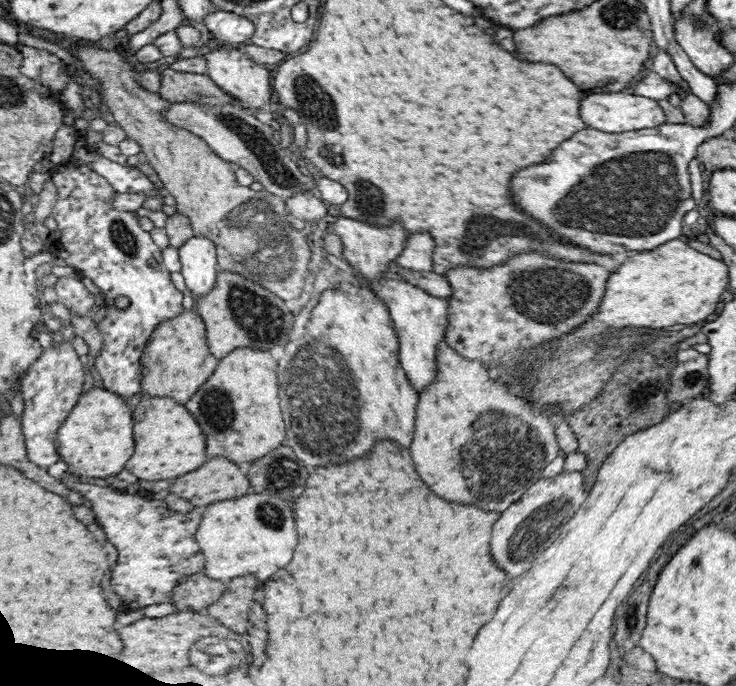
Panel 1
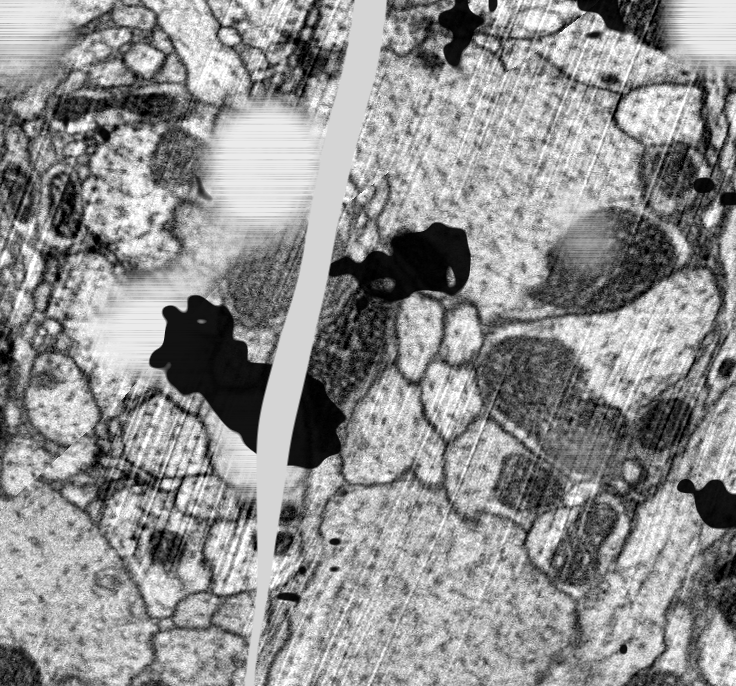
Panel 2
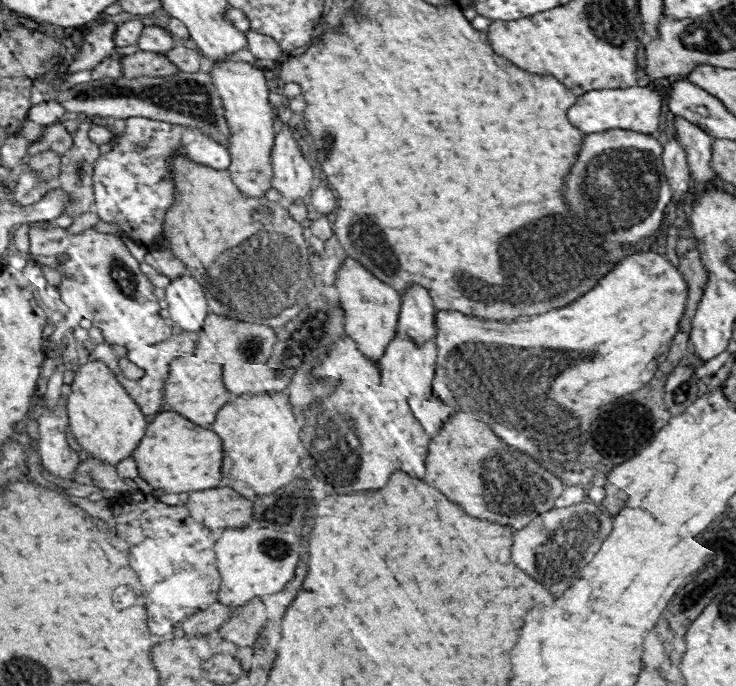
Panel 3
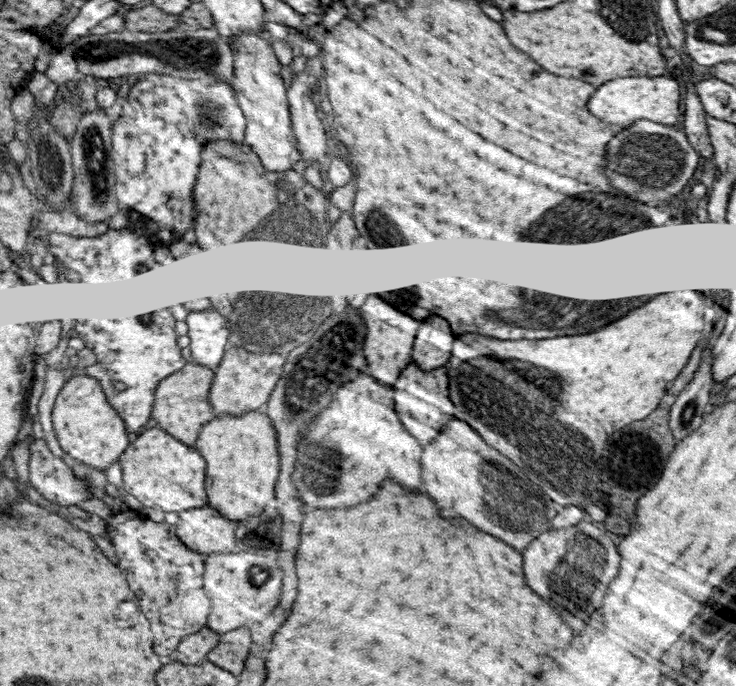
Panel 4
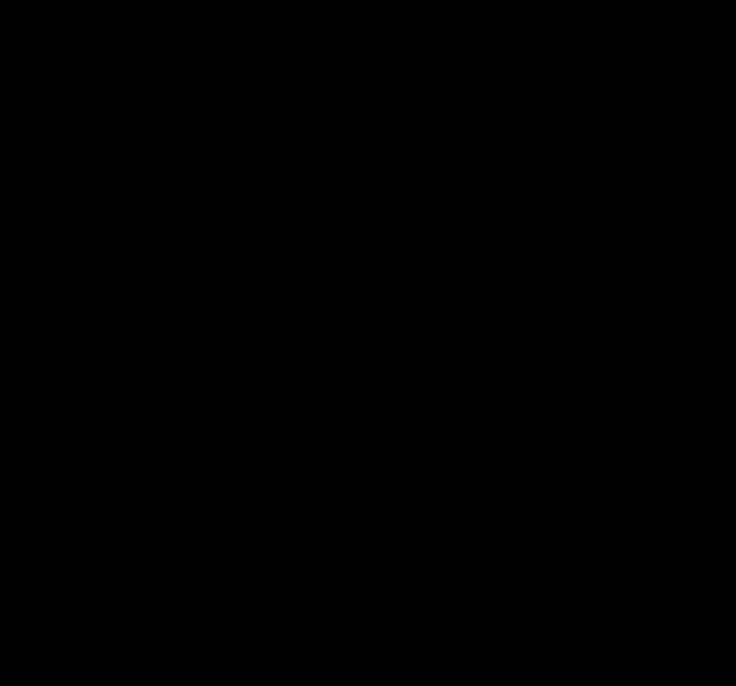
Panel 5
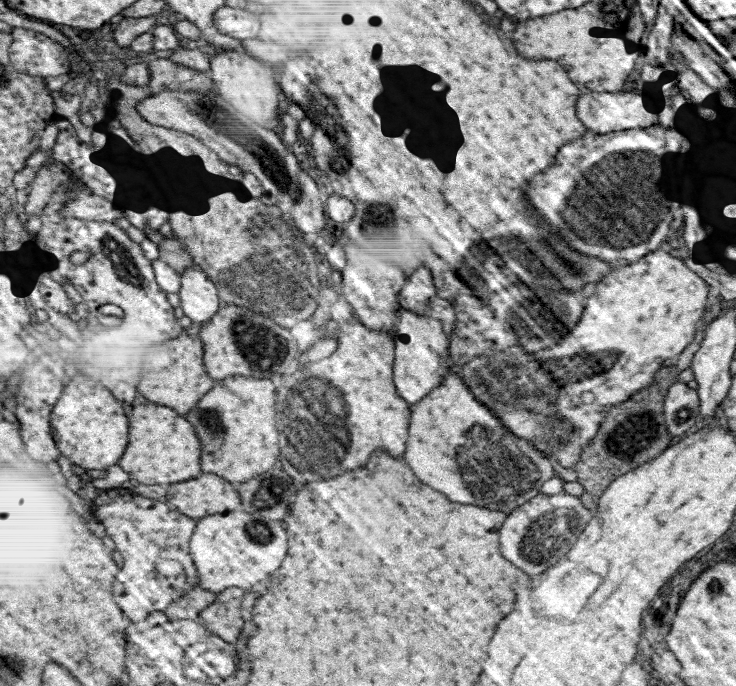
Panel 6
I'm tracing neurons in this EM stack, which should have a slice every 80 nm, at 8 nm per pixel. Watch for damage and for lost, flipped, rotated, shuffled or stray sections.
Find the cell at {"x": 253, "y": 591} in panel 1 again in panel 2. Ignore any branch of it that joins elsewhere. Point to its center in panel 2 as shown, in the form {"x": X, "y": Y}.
{"x": 243, "y": 614}

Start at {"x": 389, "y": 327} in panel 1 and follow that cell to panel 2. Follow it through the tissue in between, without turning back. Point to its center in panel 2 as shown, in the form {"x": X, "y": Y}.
{"x": 389, "y": 433}

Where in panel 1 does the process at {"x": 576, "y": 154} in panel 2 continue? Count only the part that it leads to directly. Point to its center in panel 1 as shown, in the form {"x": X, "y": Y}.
{"x": 410, "y": 116}

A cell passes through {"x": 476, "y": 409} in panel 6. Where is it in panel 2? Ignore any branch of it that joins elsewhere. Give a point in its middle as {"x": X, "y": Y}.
{"x": 486, "y": 471}

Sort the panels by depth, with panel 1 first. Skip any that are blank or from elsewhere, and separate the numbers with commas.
1, 6, 3, 4, 2

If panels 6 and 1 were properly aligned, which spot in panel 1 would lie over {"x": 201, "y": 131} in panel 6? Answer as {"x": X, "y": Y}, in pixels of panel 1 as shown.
{"x": 203, "y": 129}

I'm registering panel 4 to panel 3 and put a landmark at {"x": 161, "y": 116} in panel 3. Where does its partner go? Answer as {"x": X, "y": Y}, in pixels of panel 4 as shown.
{"x": 172, "y": 76}

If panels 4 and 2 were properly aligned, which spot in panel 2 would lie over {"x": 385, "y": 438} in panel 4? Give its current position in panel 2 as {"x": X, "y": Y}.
{"x": 411, "y": 424}

